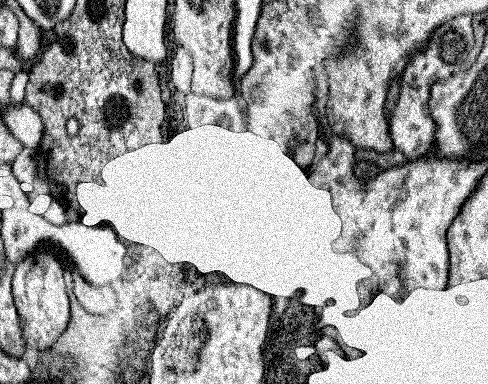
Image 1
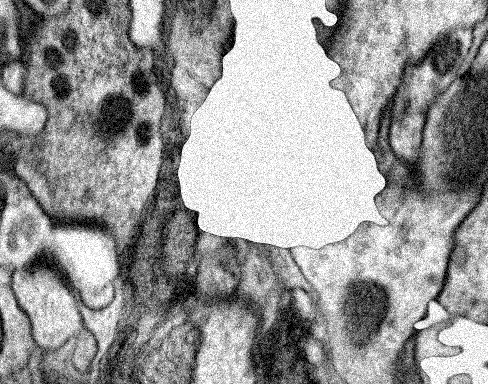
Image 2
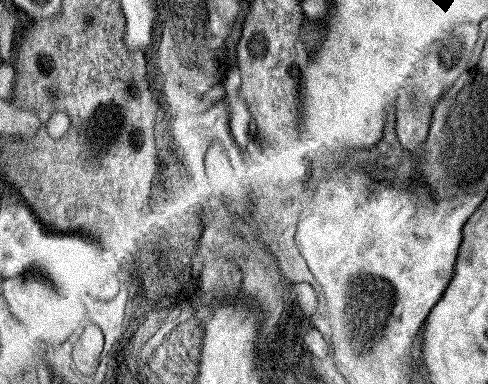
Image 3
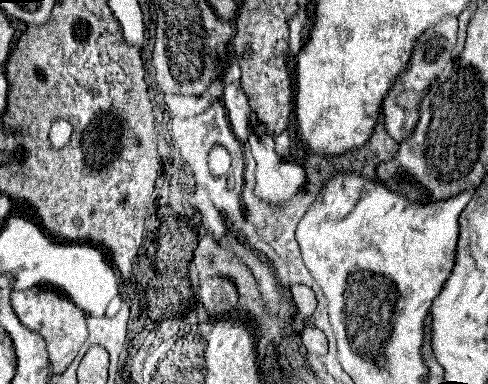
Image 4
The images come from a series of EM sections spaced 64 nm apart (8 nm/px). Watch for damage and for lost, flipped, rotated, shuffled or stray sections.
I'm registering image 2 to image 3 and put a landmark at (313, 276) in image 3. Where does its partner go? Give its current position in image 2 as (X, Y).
(306, 282)

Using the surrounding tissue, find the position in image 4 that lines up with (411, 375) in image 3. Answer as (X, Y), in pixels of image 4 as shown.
(418, 368)

